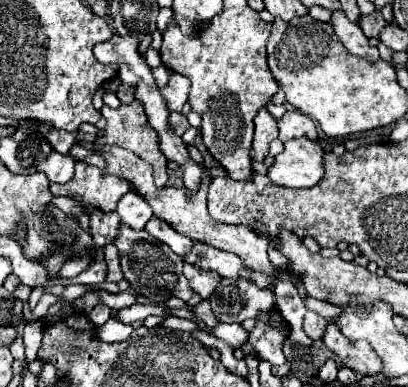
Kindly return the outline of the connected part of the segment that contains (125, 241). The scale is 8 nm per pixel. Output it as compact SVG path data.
M119 223L119 235L115 237L115 247L121 255L121 269L129 285L139 297L147 297L153 303L165 303L171 295L183 301L189 301L195 293L189 289L189 281L183 275L183 257L173 253L165 243L151 237L145 229L131 229L125 223Z

